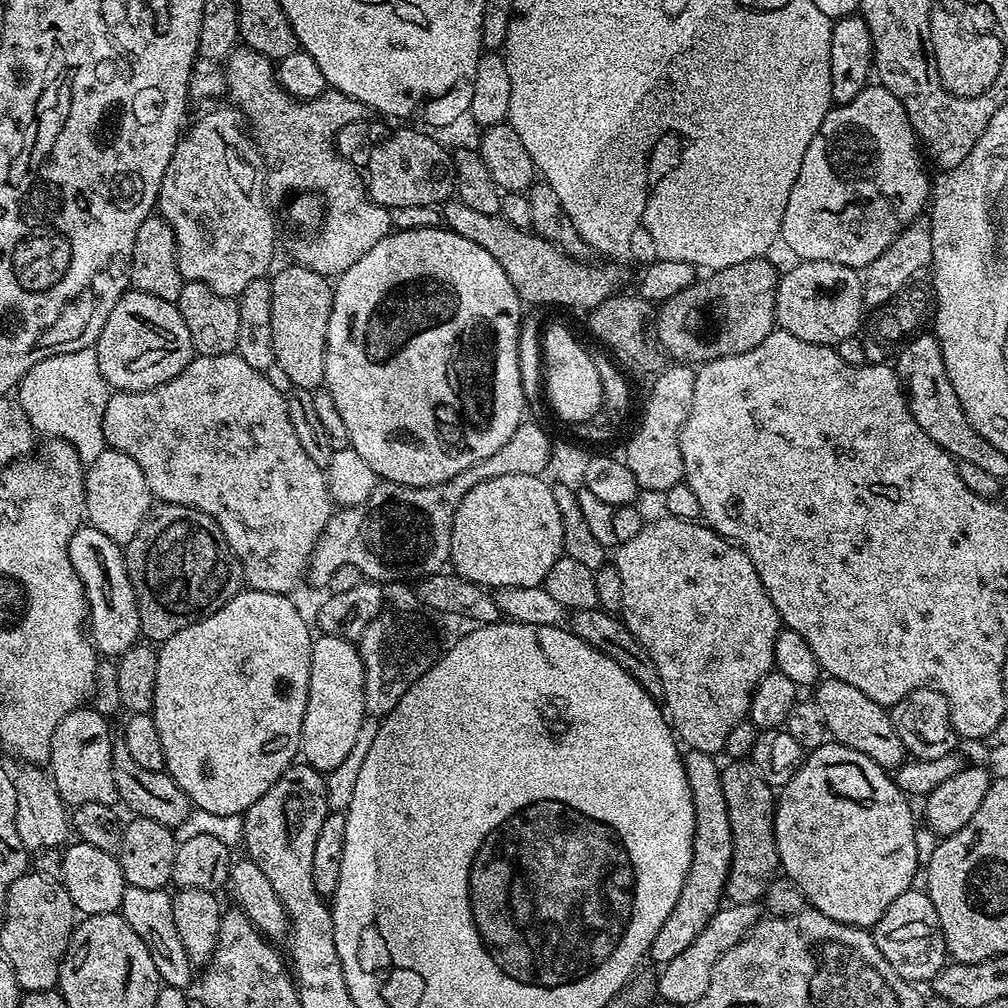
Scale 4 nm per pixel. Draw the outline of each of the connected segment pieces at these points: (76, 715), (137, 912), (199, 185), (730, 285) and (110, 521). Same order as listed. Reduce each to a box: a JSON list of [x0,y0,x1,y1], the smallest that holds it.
[[50,706,118,806],[120,887,194,989],[158,107,276,298],[654,258,781,366],[83,450,154,546]]

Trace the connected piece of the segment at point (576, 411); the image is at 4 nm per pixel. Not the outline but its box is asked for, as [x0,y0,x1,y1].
[544,324,602,426]

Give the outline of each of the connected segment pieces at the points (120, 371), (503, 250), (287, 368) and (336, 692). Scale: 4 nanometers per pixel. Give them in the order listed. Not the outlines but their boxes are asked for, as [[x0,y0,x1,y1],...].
[[94,290,194,392],[442,198,620,310],[270,262,334,390],[300,635,365,774]]

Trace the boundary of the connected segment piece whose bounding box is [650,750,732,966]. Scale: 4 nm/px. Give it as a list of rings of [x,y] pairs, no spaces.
[[[689,751],[684,756],[684,769],[686,770],[686,778],[692,787],[692,797],[694,798],[694,814],[696,815],[696,837],[692,843],[692,865],[688,871],[688,880],[684,883],[682,894],[678,898],[678,902],[674,906],[674,910],[670,914],[670,918],[666,918],[666,922],[662,922],[662,930],[658,930],[658,934],[652,943],[651,959],[656,959],[660,966],[673,960],[678,954],[682,954],[682,950],[686,950],[688,946],[696,938],[702,929],[710,922],[711,918],[721,907],[722,897],[725,895],[728,886],[728,875],[732,869],[732,831],[730,830],[730,814],[726,810],[726,798],[722,794],[722,782],[720,781],[719,763],[715,764],[713,757],[706,752]]]

